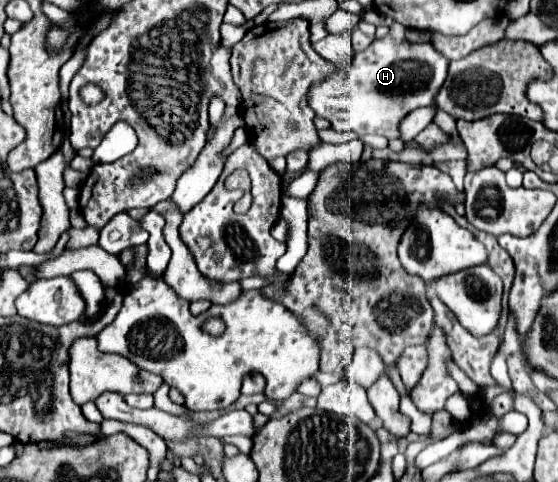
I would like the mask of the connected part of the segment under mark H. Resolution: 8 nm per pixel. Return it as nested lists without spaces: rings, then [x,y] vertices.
[[[393,24],[389,34],[381,40],[373,40],[369,48],[357,52],[353,64],[347,68],[337,68],[335,74],[309,92],[309,104],[317,116],[323,116],[331,122],[331,128],[345,132],[351,130],[355,134],[381,134],[385,138],[399,138],[399,124],[401,120],[415,108],[433,104],[441,84],[447,78],[449,60],[439,54],[431,44],[413,44],[405,38],[405,28],[401,24]]]

